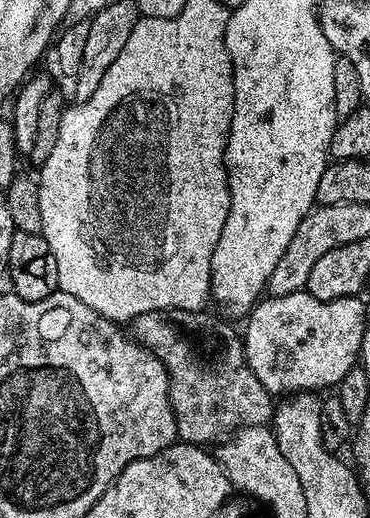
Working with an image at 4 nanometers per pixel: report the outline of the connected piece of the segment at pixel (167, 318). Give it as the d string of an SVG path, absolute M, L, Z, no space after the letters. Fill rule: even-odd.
M166 309L160 313L147 311L134 317L131 322L132 336L136 337L140 345L154 353L169 373L169 398L177 420L178 438L202 447L208 446L208 441L220 442L236 434L237 430L244 429L246 425L269 425L275 408L274 394L266 391L263 383L255 379L255 371L251 371L247 363L242 334L238 330L236 333L228 325L228 320L220 321L219 318L204 313L187 309Z

